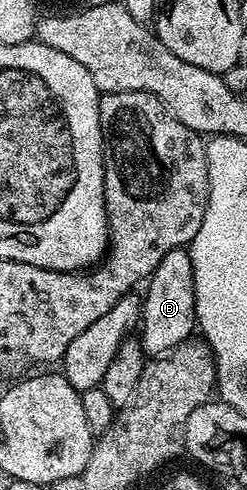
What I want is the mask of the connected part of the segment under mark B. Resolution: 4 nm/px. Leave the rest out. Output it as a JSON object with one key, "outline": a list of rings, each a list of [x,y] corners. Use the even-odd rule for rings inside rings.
{"outline":[[[187,248],[166,251],[162,263],[154,267],[146,282],[148,290],[142,293],[142,308],[138,322],[140,348],[149,358],[155,359],[189,340],[197,328],[196,292],[192,254]]]}

